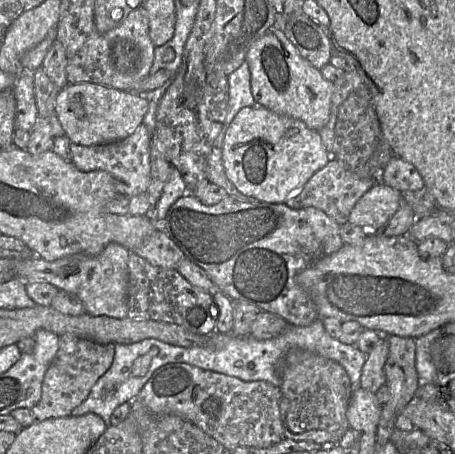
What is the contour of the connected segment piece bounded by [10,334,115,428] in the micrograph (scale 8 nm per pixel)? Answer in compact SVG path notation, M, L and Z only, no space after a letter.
M71 334L59 336L59 349L48 367L40 401L31 408L19 408L10 413L23 428L42 421L71 415L89 395L92 387L111 367L115 355L114 344L99 344Z

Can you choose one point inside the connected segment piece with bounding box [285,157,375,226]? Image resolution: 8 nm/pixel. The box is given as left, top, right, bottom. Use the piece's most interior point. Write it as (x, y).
(333, 189)

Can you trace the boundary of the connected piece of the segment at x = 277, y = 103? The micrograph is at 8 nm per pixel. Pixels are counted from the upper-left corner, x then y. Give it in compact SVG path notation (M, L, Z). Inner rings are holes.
M272 29L250 47L246 61L251 73L251 90L255 105L261 105L280 115L304 122L320 131L328 122L334 83L326 80L321 70L303 58L281 29Z

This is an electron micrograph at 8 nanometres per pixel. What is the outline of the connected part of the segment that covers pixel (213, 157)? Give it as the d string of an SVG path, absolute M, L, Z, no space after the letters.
M221 132L214 142L214 148L208 156L206 164L206 179L211 183L214 183L222 188L224 188L227 193L238 200L248 203L261 202L256 198L246 196L241 193L234 184L228 179L222 161L222 145L225 132Z

